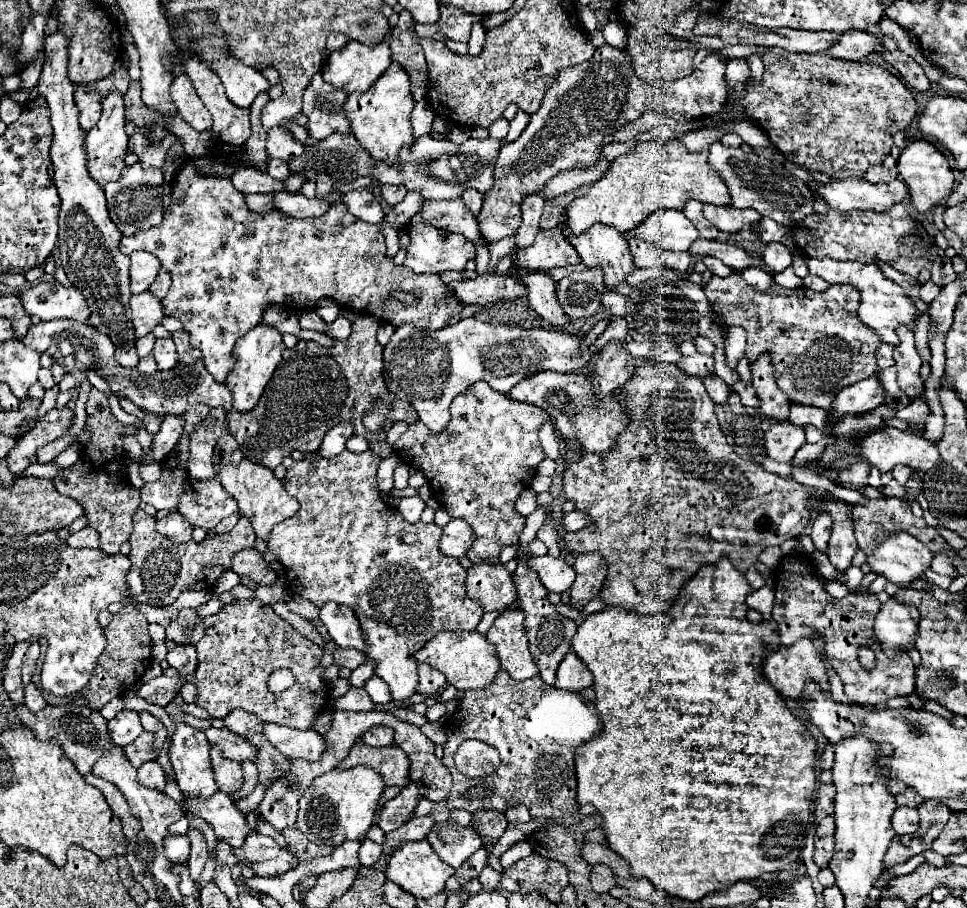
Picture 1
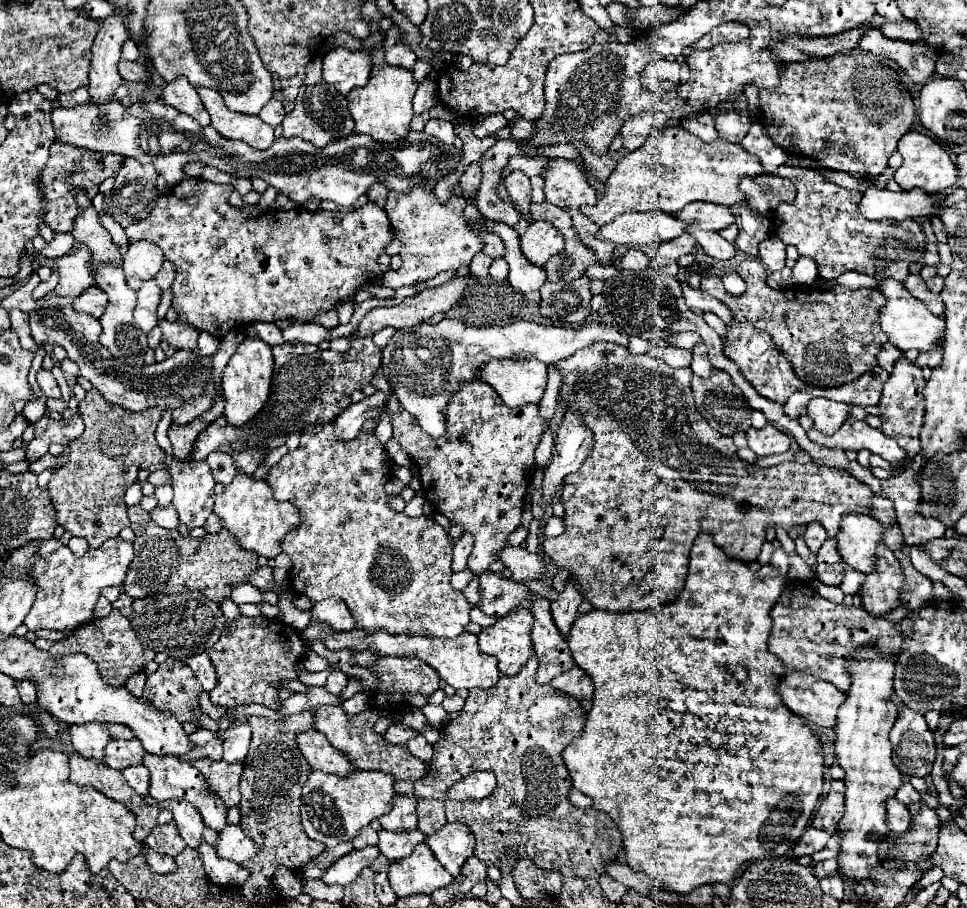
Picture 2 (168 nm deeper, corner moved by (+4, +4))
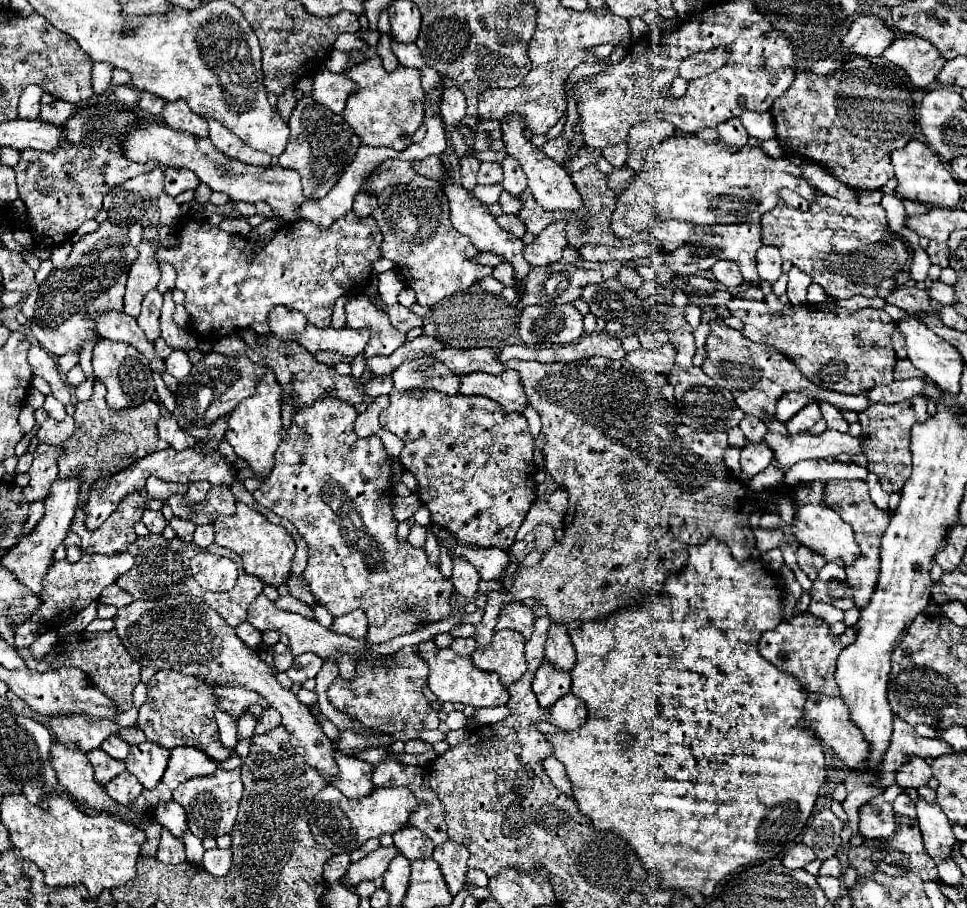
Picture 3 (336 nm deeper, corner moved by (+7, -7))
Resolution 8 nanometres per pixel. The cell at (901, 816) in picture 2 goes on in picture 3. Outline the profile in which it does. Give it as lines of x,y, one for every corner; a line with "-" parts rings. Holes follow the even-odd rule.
877,798
861,806
859,832
863,838
889,838
897,830
895,812
889,802
879,802

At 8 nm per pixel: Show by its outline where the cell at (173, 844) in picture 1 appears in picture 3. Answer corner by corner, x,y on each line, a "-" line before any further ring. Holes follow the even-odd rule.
167,830
161,832
161,842
157,848
157,860
163,864
181,864
185,862
185,846
181,840
173,838

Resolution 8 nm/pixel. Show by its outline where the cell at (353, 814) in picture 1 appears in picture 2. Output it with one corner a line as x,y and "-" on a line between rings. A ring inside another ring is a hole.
314,771
310,779
306,781
302,789
302,825
306,829
306,835
310,839
316,839
324,843
328,849
336,847
342,841
350,841
362,827
370,825
374,819
380,819
392,809
392,797
394,797
394,779
388,773
382,771
354,771
350,777
340,779
334,773
324,773
324,771

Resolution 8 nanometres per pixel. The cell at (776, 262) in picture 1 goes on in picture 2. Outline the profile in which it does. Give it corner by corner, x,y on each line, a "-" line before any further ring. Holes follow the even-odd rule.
774,235
760,243
760,261
768,271
782,271
786,261
786,245

